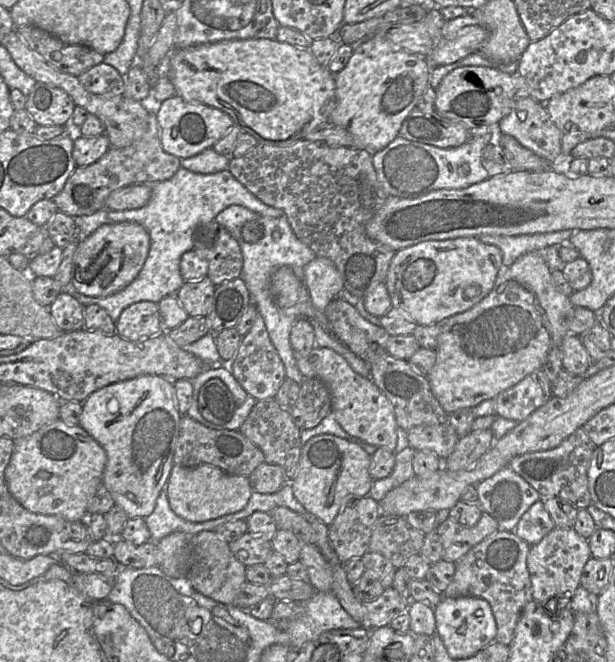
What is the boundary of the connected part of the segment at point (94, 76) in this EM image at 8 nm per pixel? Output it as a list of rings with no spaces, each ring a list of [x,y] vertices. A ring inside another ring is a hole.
[[[105,62],[93,66],[78,76],[78,80],[87,91],[93,94],[104,97],[124,94],[125,76]]]

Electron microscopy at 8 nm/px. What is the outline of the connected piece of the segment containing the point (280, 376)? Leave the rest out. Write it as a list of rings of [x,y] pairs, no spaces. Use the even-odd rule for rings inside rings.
[[[258,312],[251,329],[242,337],[238,350],[228,366],[241,387],[257,401],[275,398],[281,384],[287,381],[284,364]]]

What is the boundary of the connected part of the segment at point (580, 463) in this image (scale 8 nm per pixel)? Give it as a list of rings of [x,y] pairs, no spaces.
[[[580,427],[557,447],[515,456],[507,466],[528,482],[541,498],[557,497],[577,509],[587,509],[591,504],[587,472],[595,448],[588,434]]]

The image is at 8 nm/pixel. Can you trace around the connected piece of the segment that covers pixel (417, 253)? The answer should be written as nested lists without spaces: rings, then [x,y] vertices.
[[[477,237],[428,240],[395,252],[385,284],[392,306],[412,317],[418,325],[428,326],[480,302],[492,290],[503,268],[501,250]]]

